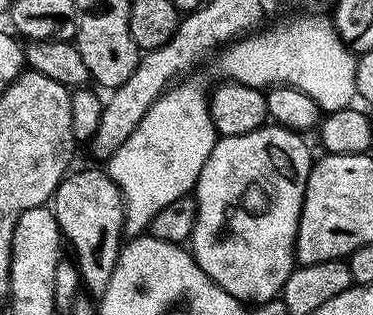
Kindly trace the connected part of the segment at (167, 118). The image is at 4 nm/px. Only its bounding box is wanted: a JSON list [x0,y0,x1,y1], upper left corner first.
[105,79,218,234]

